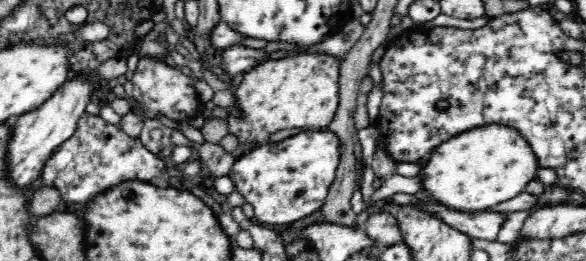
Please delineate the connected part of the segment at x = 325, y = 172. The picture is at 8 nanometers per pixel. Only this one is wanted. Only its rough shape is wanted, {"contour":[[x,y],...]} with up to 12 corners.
{"contour":[[300,130],[242,154],[229,177],[259,224],[323,205],[340,140]]}

